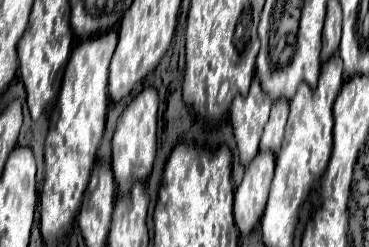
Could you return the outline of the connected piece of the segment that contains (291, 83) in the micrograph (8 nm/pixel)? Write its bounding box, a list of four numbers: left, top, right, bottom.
[256,24,320,100]

